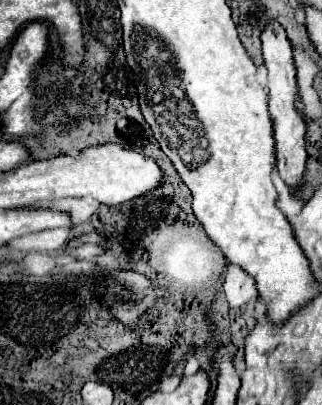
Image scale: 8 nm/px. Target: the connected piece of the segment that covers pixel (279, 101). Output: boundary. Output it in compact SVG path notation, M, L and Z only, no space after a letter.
M270 18L266 22L262 34L262 54L264 54L264 66L268 70L268 98L270 98L270 120L274 128L274 140L276 140L276 166L280 170L282 180L290 188L298 188L302 182L304 166L306 166L306 148L304 148L304 134L306 134L306 124L300 118L300 114L294 108L294 98L296 98L296 68L292 64L292 48L286 38L284 28Z

